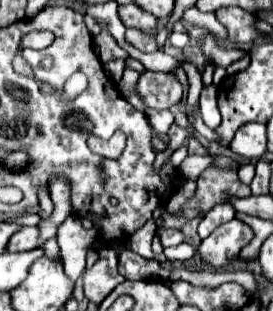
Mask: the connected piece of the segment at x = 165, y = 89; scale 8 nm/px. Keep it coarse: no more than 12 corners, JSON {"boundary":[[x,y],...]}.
{"boundary":[[143,74],[135,91],[153,110],[169,110],[183,96],[179,80]]}

